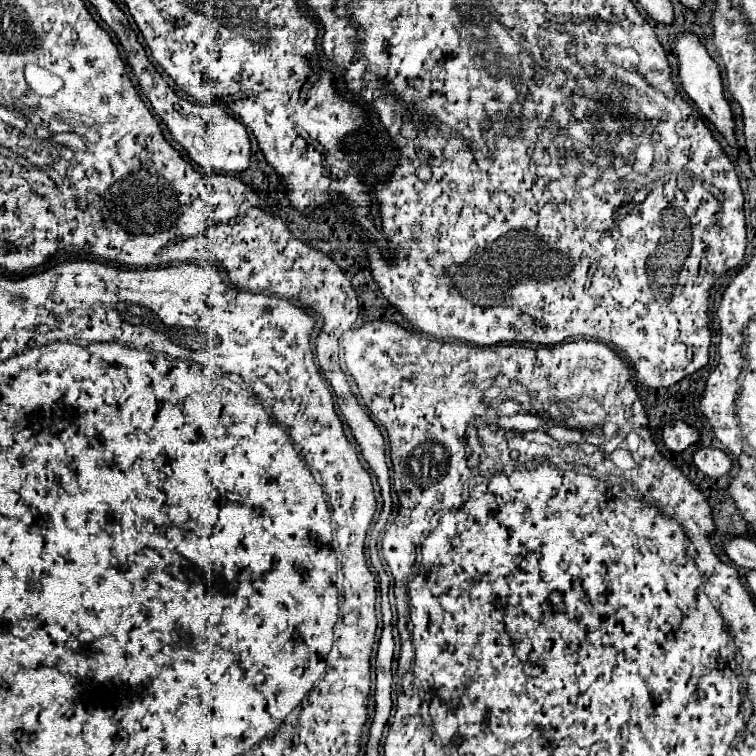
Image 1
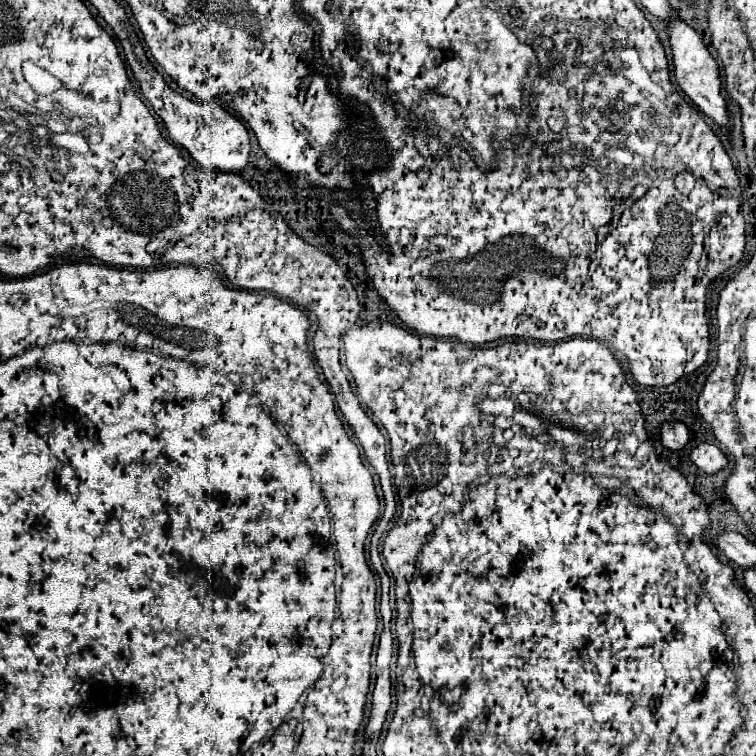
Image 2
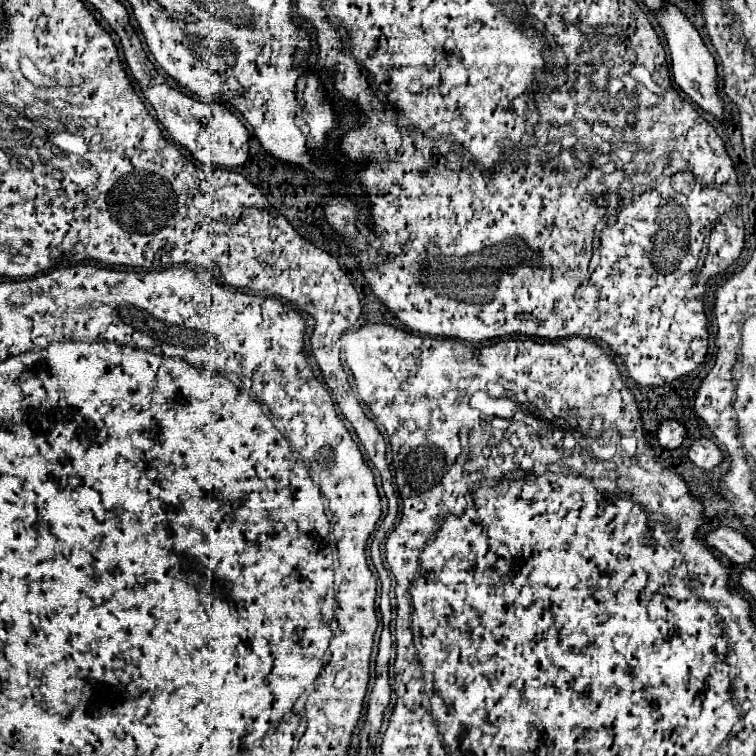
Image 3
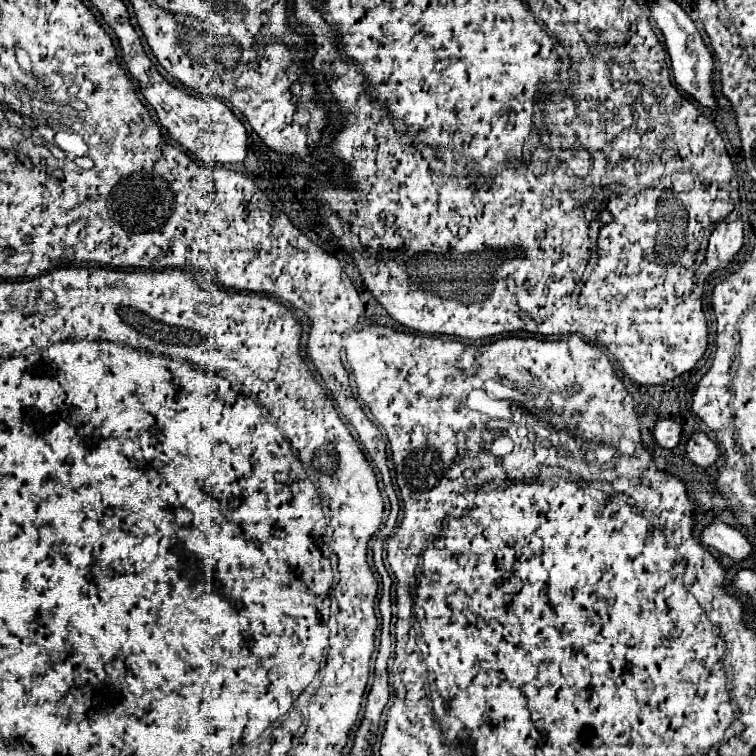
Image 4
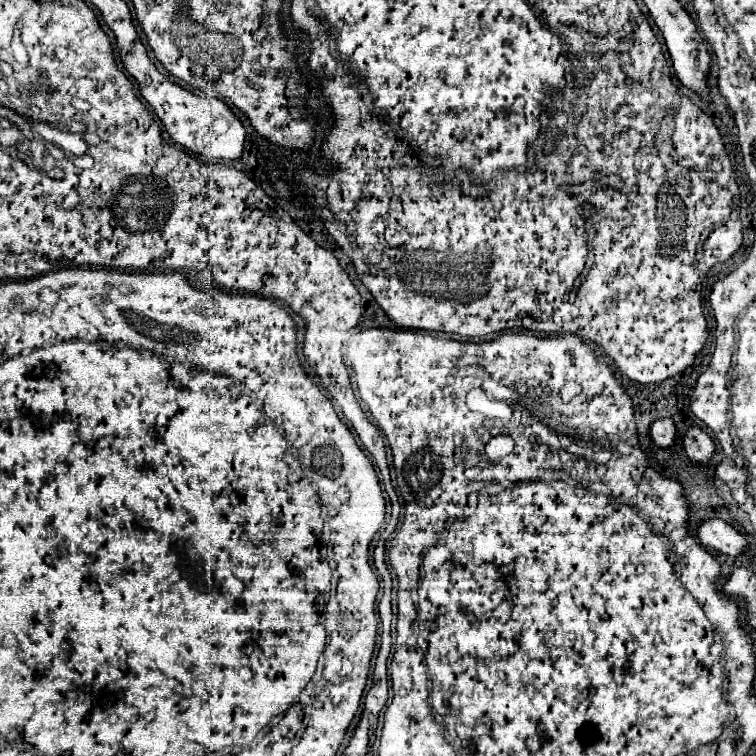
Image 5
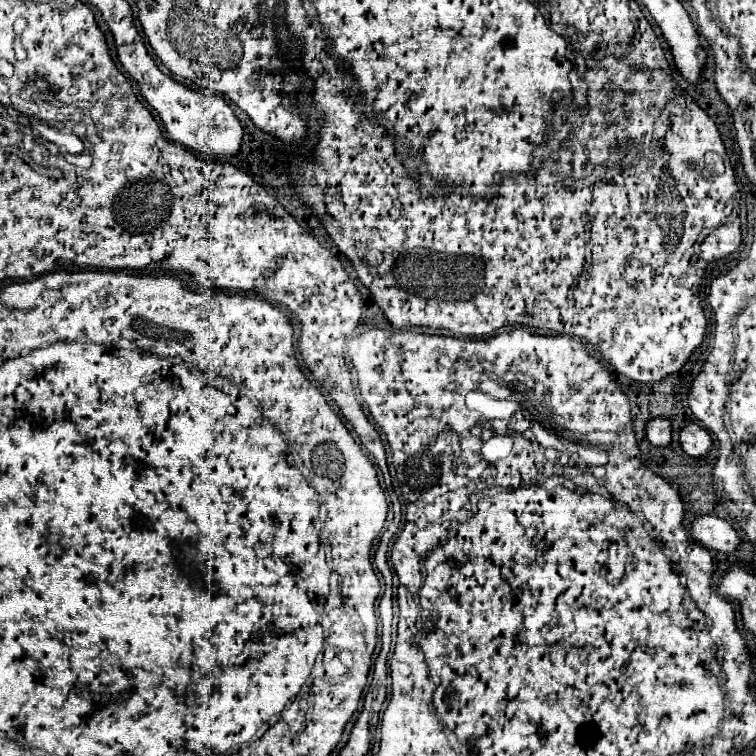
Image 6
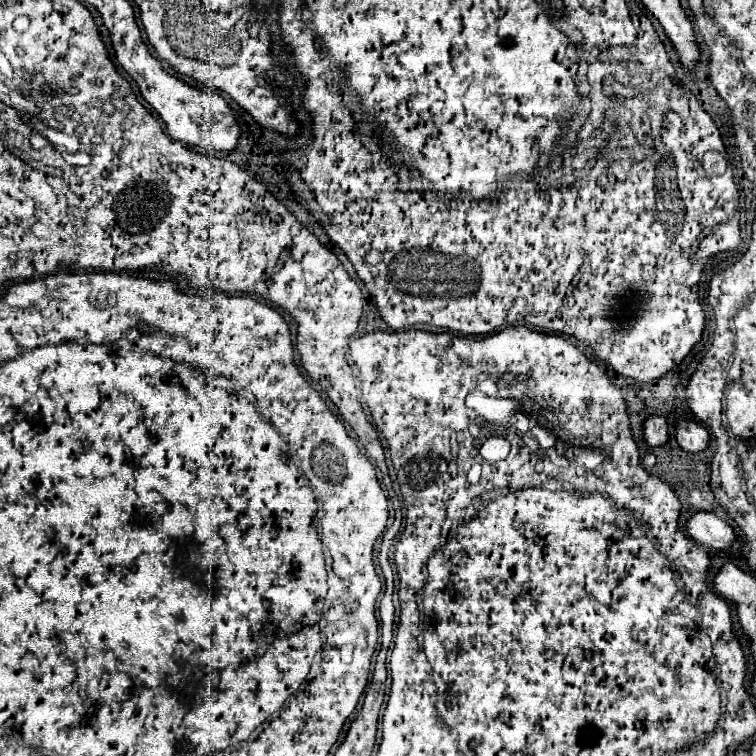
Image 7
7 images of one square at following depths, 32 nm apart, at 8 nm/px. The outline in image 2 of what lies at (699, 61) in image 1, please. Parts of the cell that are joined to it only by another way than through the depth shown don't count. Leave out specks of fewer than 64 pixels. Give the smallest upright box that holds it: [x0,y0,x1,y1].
[666,14,730,130]

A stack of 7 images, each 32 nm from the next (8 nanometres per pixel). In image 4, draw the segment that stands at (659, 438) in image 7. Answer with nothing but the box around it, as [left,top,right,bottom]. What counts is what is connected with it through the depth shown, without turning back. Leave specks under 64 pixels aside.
[654,418,682,448]

